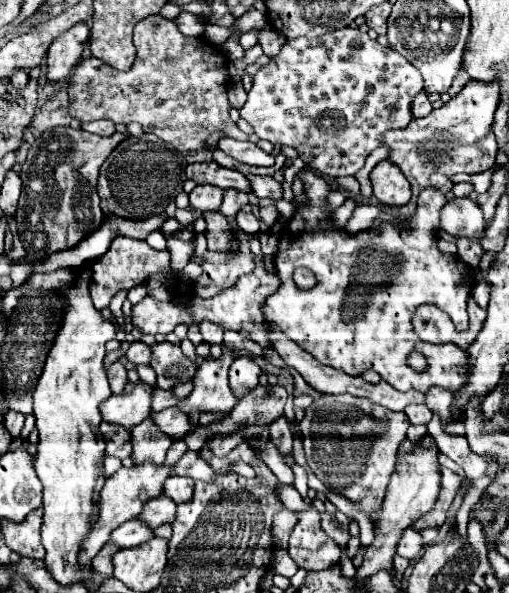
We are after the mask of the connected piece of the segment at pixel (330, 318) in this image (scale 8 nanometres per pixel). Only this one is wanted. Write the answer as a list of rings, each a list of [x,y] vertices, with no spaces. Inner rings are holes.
[[[307,167],[299,171],[297,177],[303,181],[307,199],[297,207],[295,215],[289,219],[287,229],[279,239],[279,249],[275,253],[275,269],[281,285],[261,305],[265,321],[269,321],[269,325],[273,327],[279,327],[291,341],[311,353],[319,363],[345,371],[349,375],[359,375],[367,369],[373,369],[381,375],[383,381],[387,381],[399,391],[415,389],[427,393],[431,387],[443,387],[447,391],[461,389],[469,377],[467,351],[457,345],[429,345],[419,339],[411,323],[415,309],[423,303],[431,303],[451,317],[457,331],[467,329],[467,299],[473,285],[465,281],[475,281],[475,273],[459,257],[445,255],[437,249],[439,213],[447,203],[447,197],[439,189],[423,189],[419,193],[415,213],[405,219],[409,229],[397,229],[393,223],[381,223],[381,229],[365,229],[349,235],[333,223],[331,211],[327,209],[327,195],[331,193],[329,183]],[[299,265],[311,269],[317,277],[317,285],[309,291],[299,289],[291,279],[295,267]],[[411,351],[421,351],[425,355],[427,369],[423,373],[409,367],[407,357],[411,355]]]

